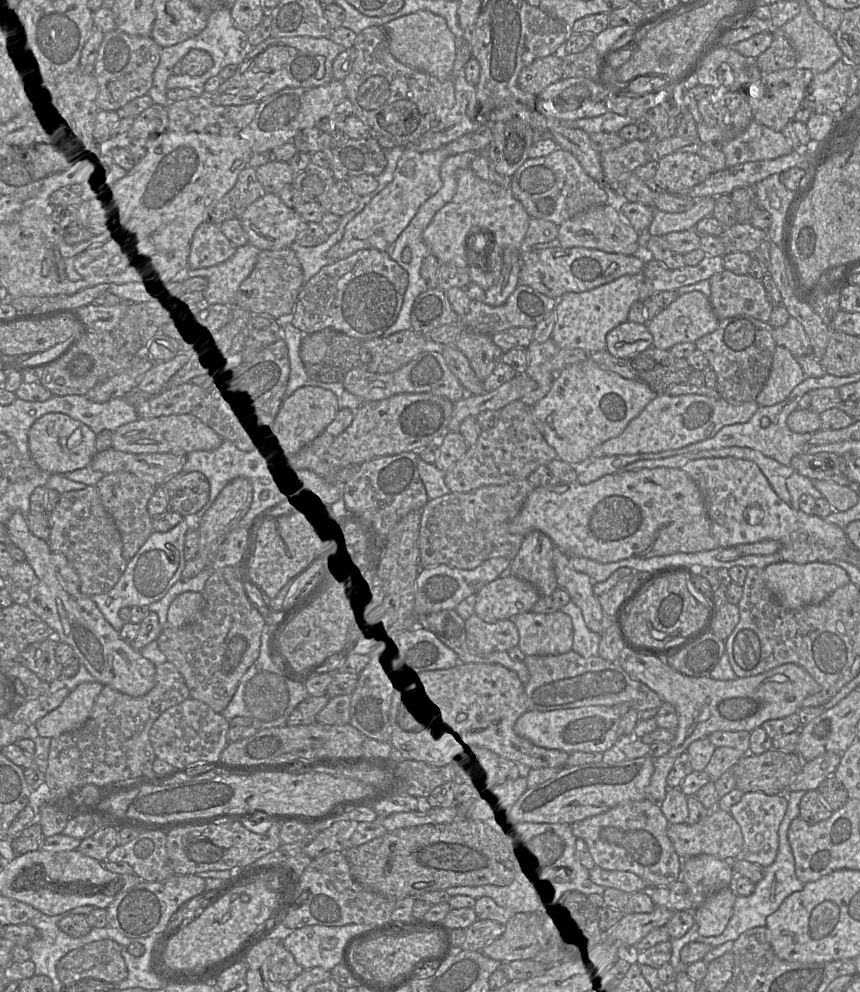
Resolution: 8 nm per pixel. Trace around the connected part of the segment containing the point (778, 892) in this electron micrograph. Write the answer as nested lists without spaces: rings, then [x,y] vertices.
[[[794,791],[785,793],[788,806],[778,831],[779,847],[776,859],[770,866],[765,868],[763,879],[755,885],[755,890],[750,896],[736,897],[732,917],[725,930],[718,936],[704,937],[699,934],[698,926],[694,923],[683,937],[670,940],[672,947],[669,962],[675,971],[675,975],[678,972],[685,971],[685,967],[687,966],[680,959],[680,952],[686,944],[689,942],[701,942],[714,948],[727,941],[735,941],[743,932],[754,927],[765,926],[767,917],[776,912],[789,895],[803,889],[805,884],[797,878],[795,873],[795,859],[789,844],[788,830],[791,822],[795,818],[800,817],[800,801],[806,792],[807,791]]]

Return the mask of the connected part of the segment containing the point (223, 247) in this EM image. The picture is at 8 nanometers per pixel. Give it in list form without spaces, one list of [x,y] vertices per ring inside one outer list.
[[[206,221],[196,229],[190,246],[188,266],[207,268],[231,258],[236,247],[222,233],[219,225]]]

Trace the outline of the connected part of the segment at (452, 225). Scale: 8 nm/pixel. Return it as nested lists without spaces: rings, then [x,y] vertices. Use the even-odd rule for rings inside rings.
[[[470,168],[456,172],[457,191],[452,200],[434,215],[423,232],[425,244],[440,263],[452,263],[459,268],[468,268],[469,256],[466,254],[466,241],[485,238],[490,246],[496,244],[500,249],[520,248],[527,232],[530,216],[513,195],[511,189],[489,183]]]

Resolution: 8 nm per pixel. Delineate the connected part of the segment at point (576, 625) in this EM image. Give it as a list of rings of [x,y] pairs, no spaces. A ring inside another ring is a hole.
[[[573,602],[567,603],[560,611],[570,616],[573,624],[572,651],[583,657],[592,657],[599,654],[601,635],[591,631],[583,618],[582,612]]]

